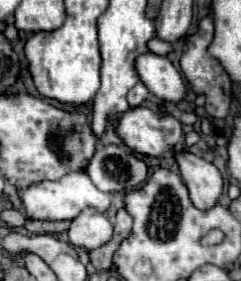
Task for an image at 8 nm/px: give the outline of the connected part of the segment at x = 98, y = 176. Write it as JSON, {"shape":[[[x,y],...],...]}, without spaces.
{"shape":[[[125,144],[99,146],[85,172],[99,190],[109,194],[137,190],[147,180],[147,164]]]}

